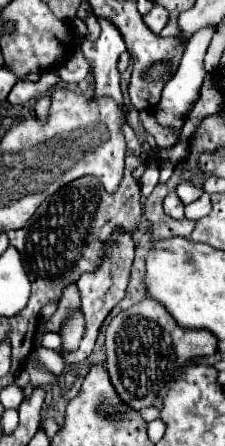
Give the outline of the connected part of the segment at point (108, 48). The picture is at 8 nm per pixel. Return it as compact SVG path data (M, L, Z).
M100 19L100 27L102 27L100 37L96 41L86 39L80 47L94 71L94 99L112 97L122 105L120 75L118 75L116 63L120 53L126 51L126 45L122 35L110 21Z

